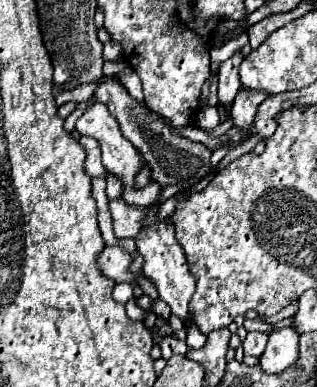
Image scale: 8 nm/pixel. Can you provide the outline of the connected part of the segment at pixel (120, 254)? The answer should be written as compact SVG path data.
M105 246L103 252L97 256L97 268L101 270L101 274L105 274L107 278L113 278L115 282L137 284L139 280L137 274L129 270L131 262L133 262L133 256L121 246Z

